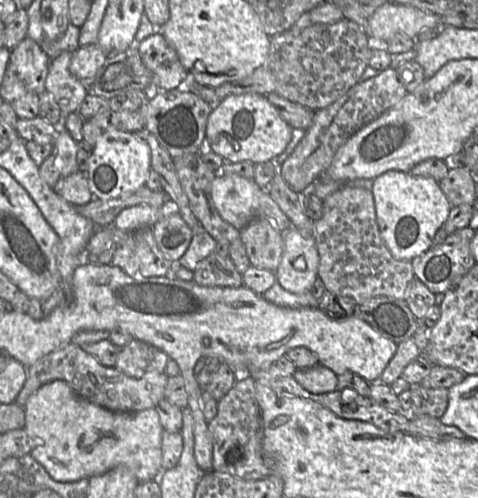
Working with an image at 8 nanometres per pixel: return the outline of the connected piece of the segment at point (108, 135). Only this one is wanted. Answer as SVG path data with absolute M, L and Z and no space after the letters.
M105 130L97 139L88 159L87 179L94 198L108 200L132 194L144 186L151 169L149 145L133 132Z

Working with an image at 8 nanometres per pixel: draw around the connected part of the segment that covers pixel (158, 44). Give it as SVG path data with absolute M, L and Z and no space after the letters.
M160 32L134 46L137 47L143 64L151 72L158 93L159 90L176 89L187 77L188 72L181 64L175 49Z

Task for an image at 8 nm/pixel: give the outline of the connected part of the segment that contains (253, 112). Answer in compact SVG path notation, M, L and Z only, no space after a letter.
M245 93L227 96L209 115L206 127L206 147L220 155L224 161L239 163L243 161L258 164L275 160L287 147L293 129L268 101L266 95Z

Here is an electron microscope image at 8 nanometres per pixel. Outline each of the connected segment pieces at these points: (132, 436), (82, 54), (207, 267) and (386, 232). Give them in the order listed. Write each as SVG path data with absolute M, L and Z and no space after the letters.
M53 380L34 392L24 409L24 429L31 445L30 455L58 482L89 479L118 466L128 468L139 482L158 480L163 472L161 441L164 429L154 408L136 413L111 411L80 397L64 380Z
M97 43L79 47L72 53L70 72L89 90L97 72L107 59L108 55Z
M213 251L201 260L194 270L194 282L201 286L240 287L242 274L229 257L222 257Z
M388 170L373 179L372 193L380 236L397 260L411 261L426 252L452 208L439 182L432 177Z

